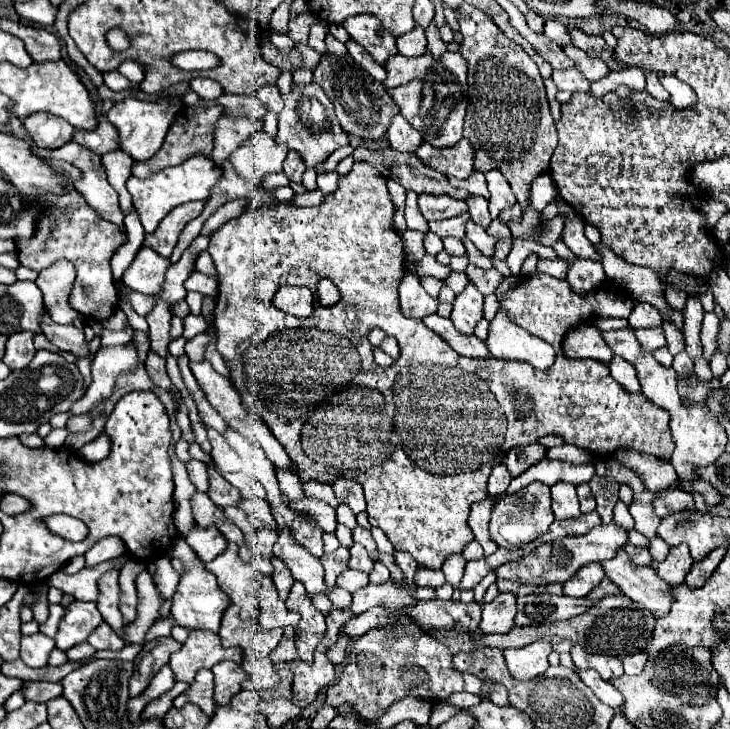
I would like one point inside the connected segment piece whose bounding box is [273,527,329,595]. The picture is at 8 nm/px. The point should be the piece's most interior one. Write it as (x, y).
(305, 568)

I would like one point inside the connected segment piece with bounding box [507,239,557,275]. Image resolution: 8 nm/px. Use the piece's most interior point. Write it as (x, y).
(520, 250)

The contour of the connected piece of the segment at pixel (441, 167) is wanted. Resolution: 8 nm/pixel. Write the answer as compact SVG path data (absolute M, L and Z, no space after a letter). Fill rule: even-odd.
M461 139L455 147L447 149L435 149L429 143L423 143L419 151L415 153L427 167L443 173L453 175L457 179L467 179L475 173L475 149L467 139Z

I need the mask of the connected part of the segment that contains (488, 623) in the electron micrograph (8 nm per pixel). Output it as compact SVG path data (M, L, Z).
M499 593L491 603L483 605L483 615L479 623L481 633L507 633L513 627L515 613L515 595Z

